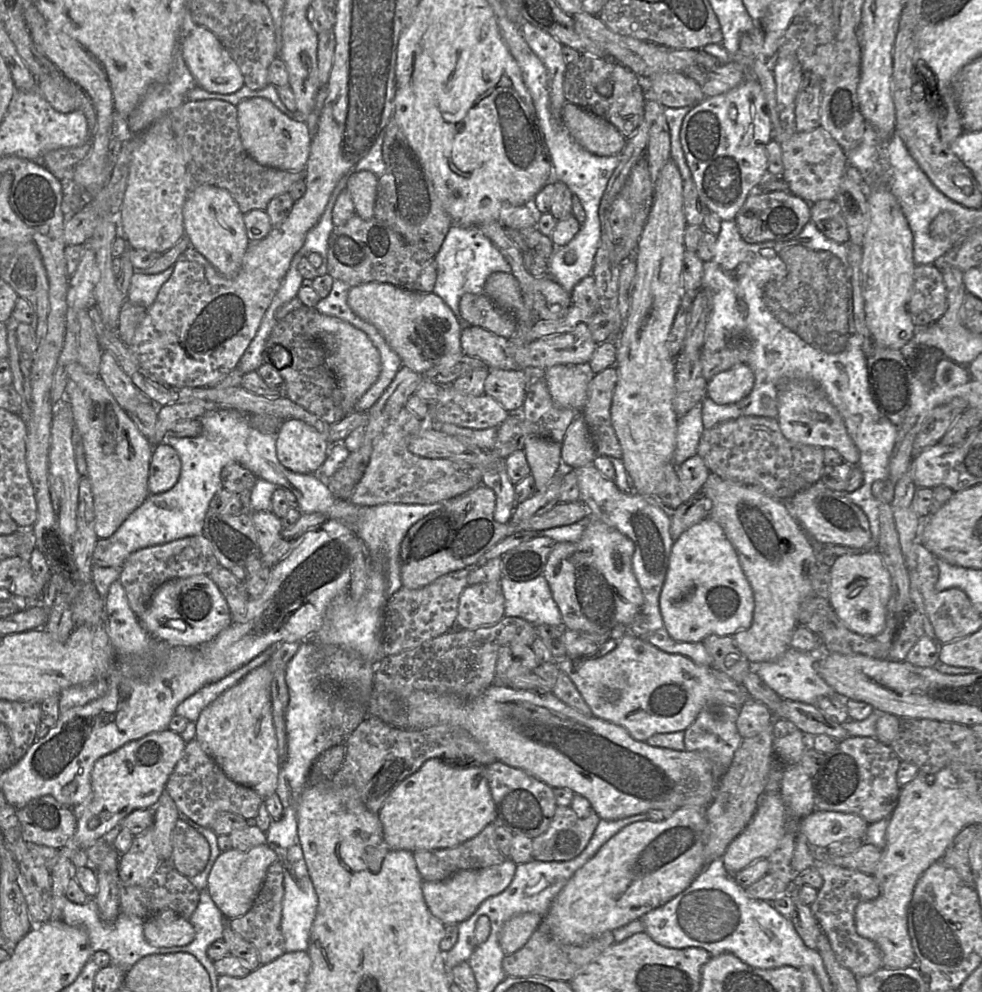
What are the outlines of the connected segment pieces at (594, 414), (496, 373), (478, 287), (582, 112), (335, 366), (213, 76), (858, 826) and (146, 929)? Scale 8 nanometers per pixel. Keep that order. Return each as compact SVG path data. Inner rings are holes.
M608 367L594 374L582 410L598 455L622 459L622 448L611 423L610 407L618 380L617 369Z
M515 366L490 369L484 383L484 394L494 398L508 412L517 412L523 406L529 384L529 371Z
M453 224L435 255L437 278L433 293L439 296L459 318L459 301L466 293L484 293L484 285L493 272L511 273L511 267L499 250L477 226Z
M565 102L561 119L571 137L597 156L620 155L626 138L610 122L571 102Z
M317 312L312 319L327 349L327 363L342 392L341 407L346 414L355 409L362 395L377 381L381 372L380 353L360 329L340 318Z
M196 25L179 42L183 59L197 86L211 93L232 94L244 86L243 75L230 53L216 35L203 26Z
M815 809L802 818L797 827L810 846L827 848L847 838L864 840L868 825L857 814Z
M165 910L144 921L143 934L154 947L172 947L189 944L195 937L195 930L189 919Z

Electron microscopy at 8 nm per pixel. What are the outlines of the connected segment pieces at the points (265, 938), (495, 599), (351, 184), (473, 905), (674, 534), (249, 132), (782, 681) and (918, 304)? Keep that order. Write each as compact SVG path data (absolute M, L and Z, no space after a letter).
M277 860L269 866L266 879L248 912L230 921L233 931L257 949L261 965L272 962L286 952L281 928L283 897L284 873L280 861Z
M500 581L468 585L461 593L456 627L492 626L504 617L505 598Z
M370 171L352 172L345 183L352 198L355 214L364 220L374 216L378 178Z
M507 858L499 865L457 871L442 881L423 881L422 893L425 903L432 915L445 926L458 924L469 918L484 900L504 891L514 877L516 866L516 863Z
M702 488L686 502L670 511L670 535L675 541L692 525L709 516L712 500Z
M262 97L244 99L236 108L242 145L256 162L279 170L305 170L311 136L303 119L286 116L269 100Z
M790 647L782 656L773 661L753 665L753 671L782 699L816 705L820 697L836 694L817 671L818 659L823 654L822 648L805 653Z
M935 264L916 265L908 311L917 328L935 323L947 310L946 287Z

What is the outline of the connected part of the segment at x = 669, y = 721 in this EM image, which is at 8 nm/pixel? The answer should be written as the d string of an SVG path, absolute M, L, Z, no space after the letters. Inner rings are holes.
M629 630L618 640L617 646L602 657L591 660L586 660L586 657L564 658L556 663L574 683L594 717L623 727L637 741L646 741L658 733L686 730L709 700L719 700L740 708L752 699L742 685L723 672L698 665L681 654L664 652L635 637Z

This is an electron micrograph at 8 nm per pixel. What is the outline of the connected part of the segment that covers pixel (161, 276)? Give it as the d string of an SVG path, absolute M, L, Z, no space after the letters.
M174 265L158 274L143 274L135 271L130 281L127 300L147 310L155 301L162 285L172 275L173 270Z

